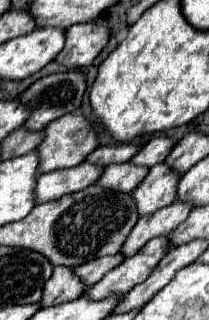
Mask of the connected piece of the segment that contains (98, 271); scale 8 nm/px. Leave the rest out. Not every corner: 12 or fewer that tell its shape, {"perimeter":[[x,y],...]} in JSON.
{"perimeter":[[121,255],[101,257],[73,267],[85,287],[97,283],[123,261]]}

